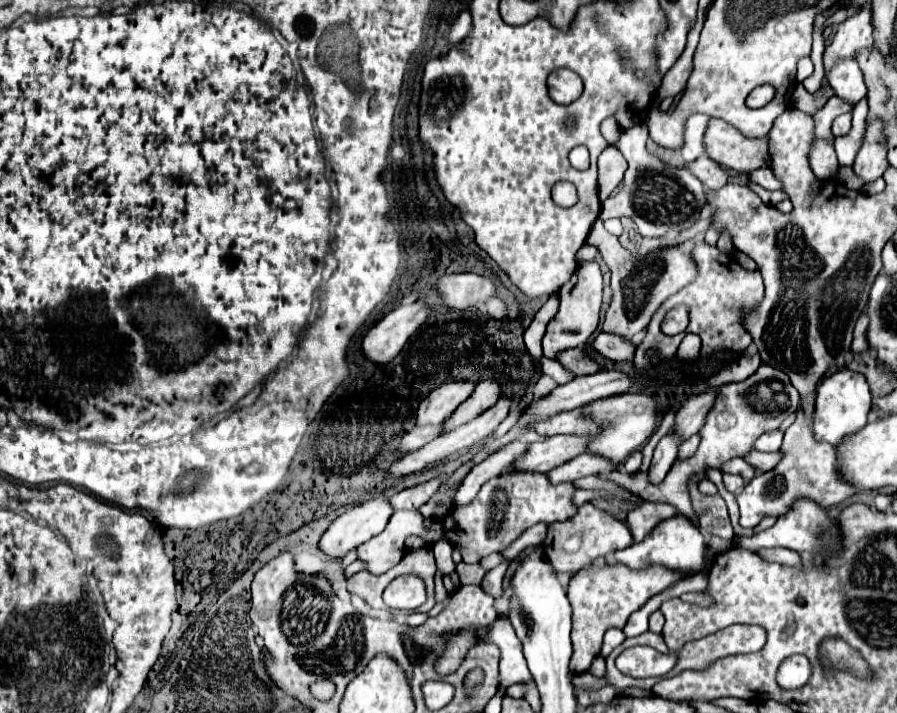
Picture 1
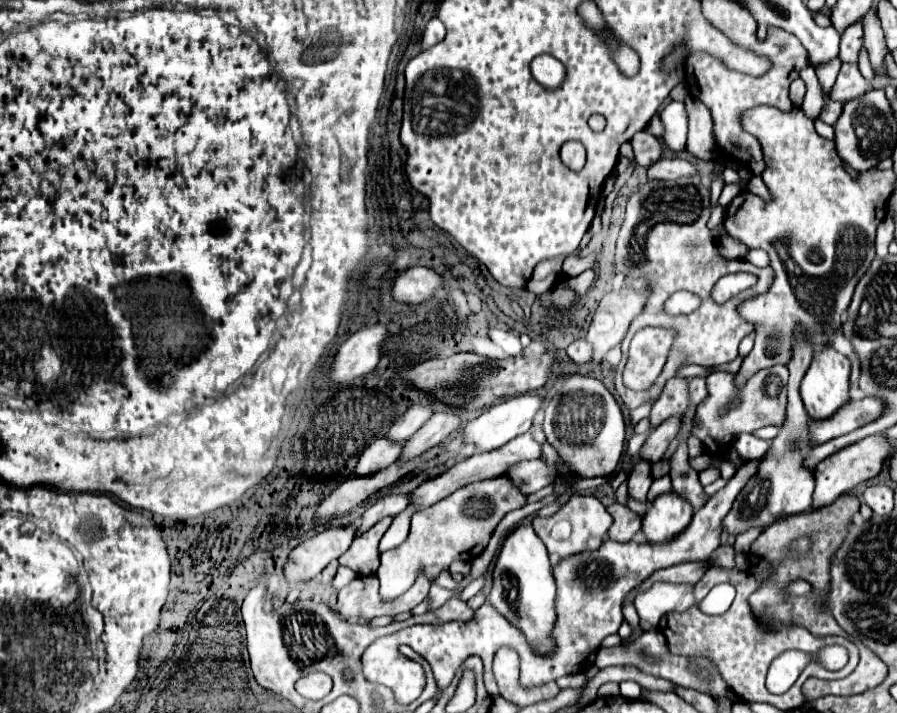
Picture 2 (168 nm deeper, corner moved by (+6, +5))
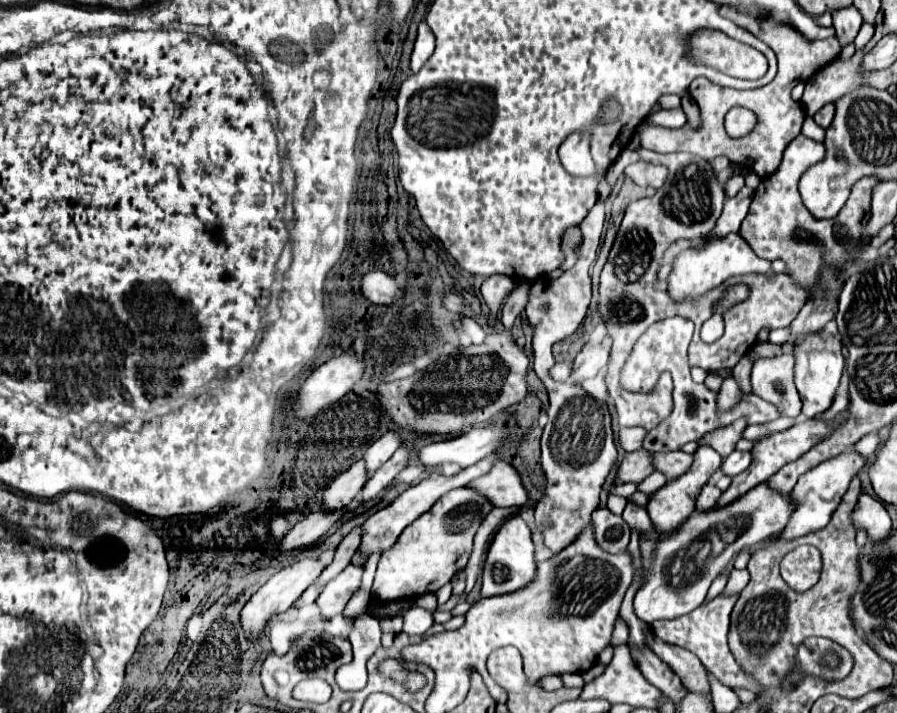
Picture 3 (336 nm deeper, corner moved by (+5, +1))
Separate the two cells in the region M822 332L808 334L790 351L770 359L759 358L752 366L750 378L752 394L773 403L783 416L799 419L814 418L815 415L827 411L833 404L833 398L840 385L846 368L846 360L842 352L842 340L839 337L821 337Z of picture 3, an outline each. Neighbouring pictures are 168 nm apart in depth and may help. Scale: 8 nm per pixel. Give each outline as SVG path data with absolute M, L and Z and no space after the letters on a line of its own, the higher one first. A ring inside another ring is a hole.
M822 332L808 334L789 351L794 360L794 382L802 400L803 419L814 418L815 415L827 411L833 404L833 398L840 385L841 377L846 368L846 360L842 352L842 340L839 337L821 337Z
M789 351L770 359L759 358L752 366L752 394L773 403L783 416L799 419L802 400L794 382L794 360Z

